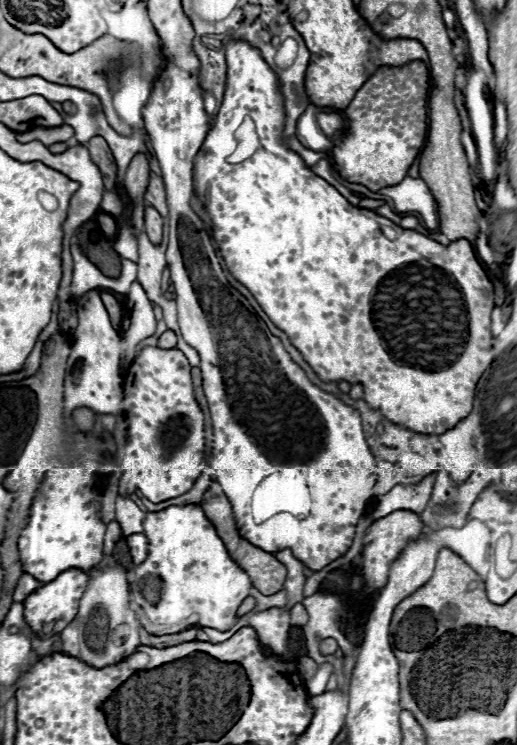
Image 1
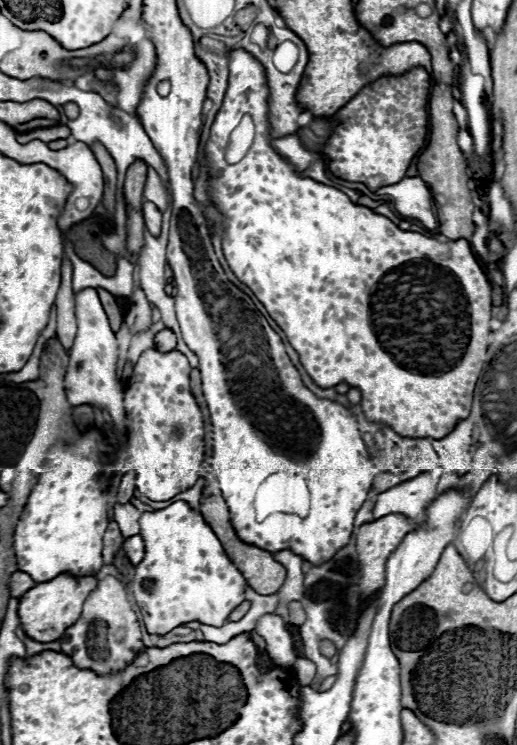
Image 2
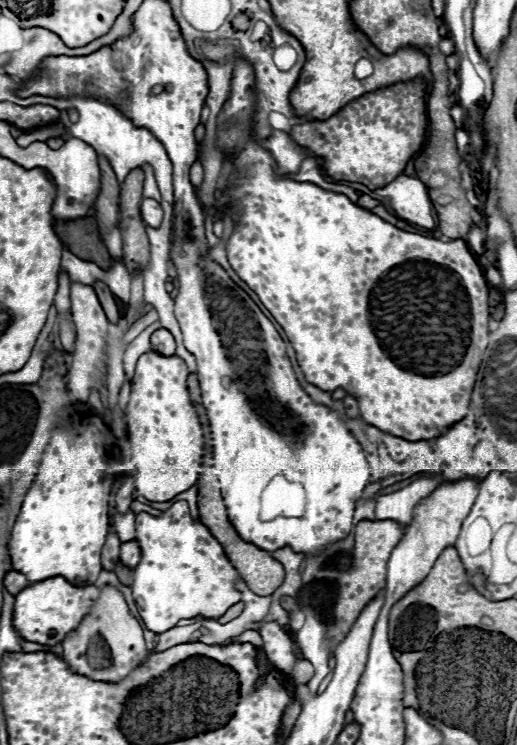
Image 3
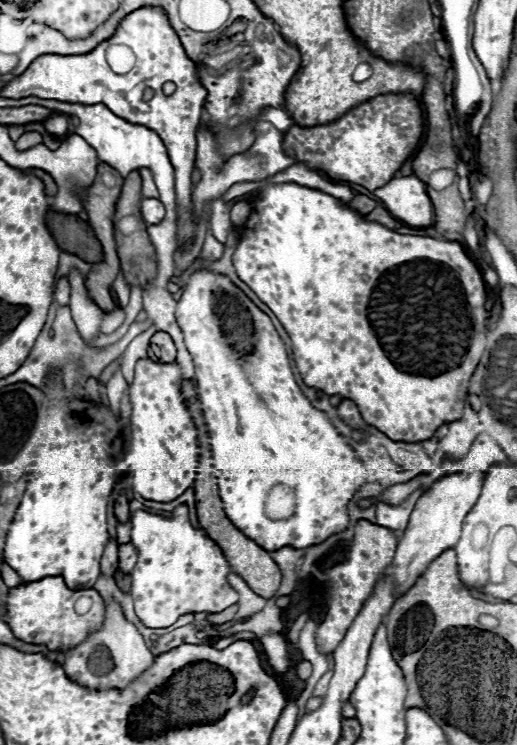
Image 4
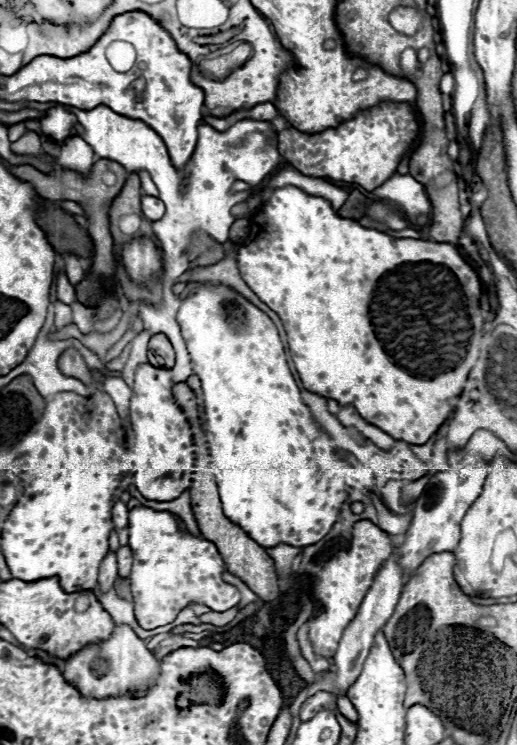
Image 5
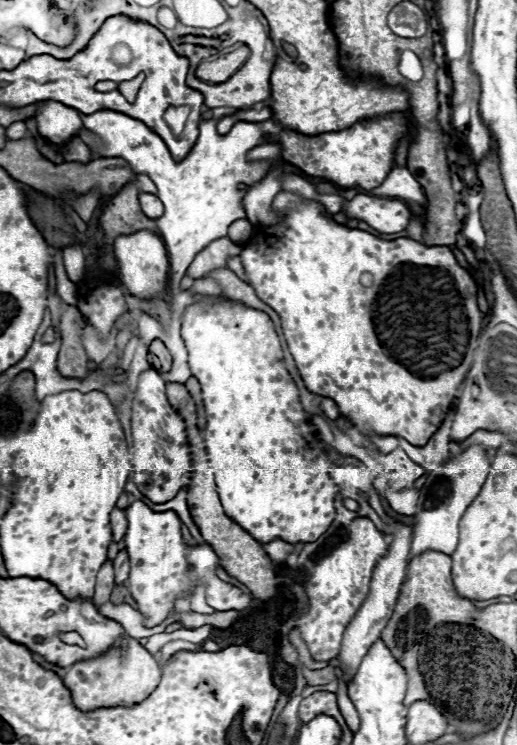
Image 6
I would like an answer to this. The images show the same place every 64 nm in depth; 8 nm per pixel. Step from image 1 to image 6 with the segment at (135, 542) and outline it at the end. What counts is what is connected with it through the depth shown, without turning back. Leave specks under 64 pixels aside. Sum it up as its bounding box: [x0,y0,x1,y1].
[114,550,130,584]

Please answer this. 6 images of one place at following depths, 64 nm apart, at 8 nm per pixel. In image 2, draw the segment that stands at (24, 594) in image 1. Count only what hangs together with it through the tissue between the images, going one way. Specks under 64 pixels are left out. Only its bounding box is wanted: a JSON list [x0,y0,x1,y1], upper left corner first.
[10,572,36,598]

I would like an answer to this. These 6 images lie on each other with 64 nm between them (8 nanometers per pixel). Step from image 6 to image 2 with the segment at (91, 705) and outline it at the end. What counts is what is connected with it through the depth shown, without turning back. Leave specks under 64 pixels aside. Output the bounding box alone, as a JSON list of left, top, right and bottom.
[60,576,142,674]

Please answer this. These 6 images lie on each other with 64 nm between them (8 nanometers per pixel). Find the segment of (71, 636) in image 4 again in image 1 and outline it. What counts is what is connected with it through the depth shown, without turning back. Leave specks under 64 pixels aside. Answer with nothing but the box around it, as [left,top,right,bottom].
[24,568,88,638]

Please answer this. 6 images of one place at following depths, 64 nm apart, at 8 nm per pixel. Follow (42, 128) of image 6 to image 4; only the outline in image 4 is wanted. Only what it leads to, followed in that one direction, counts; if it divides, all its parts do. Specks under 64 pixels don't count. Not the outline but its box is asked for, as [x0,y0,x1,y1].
[44,114,68,136]

